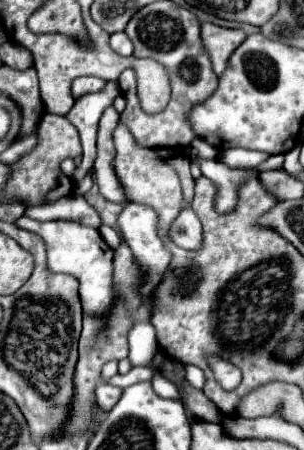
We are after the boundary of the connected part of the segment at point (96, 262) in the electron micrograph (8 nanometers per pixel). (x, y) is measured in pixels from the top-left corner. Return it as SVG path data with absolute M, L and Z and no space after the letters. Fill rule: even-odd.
M21 217L17 221L21 229L39 233L45 239L47 255L49 255L49 267L53 273L69 273L77 277L81 283L79 297L83 305L83 313L89 317L103 317L111 315L111 309L115 307L113 295L111 295L111 277L113 277L113 249L103 241L97 229L85 227L81 223L73 221L35 221L29 217Z

